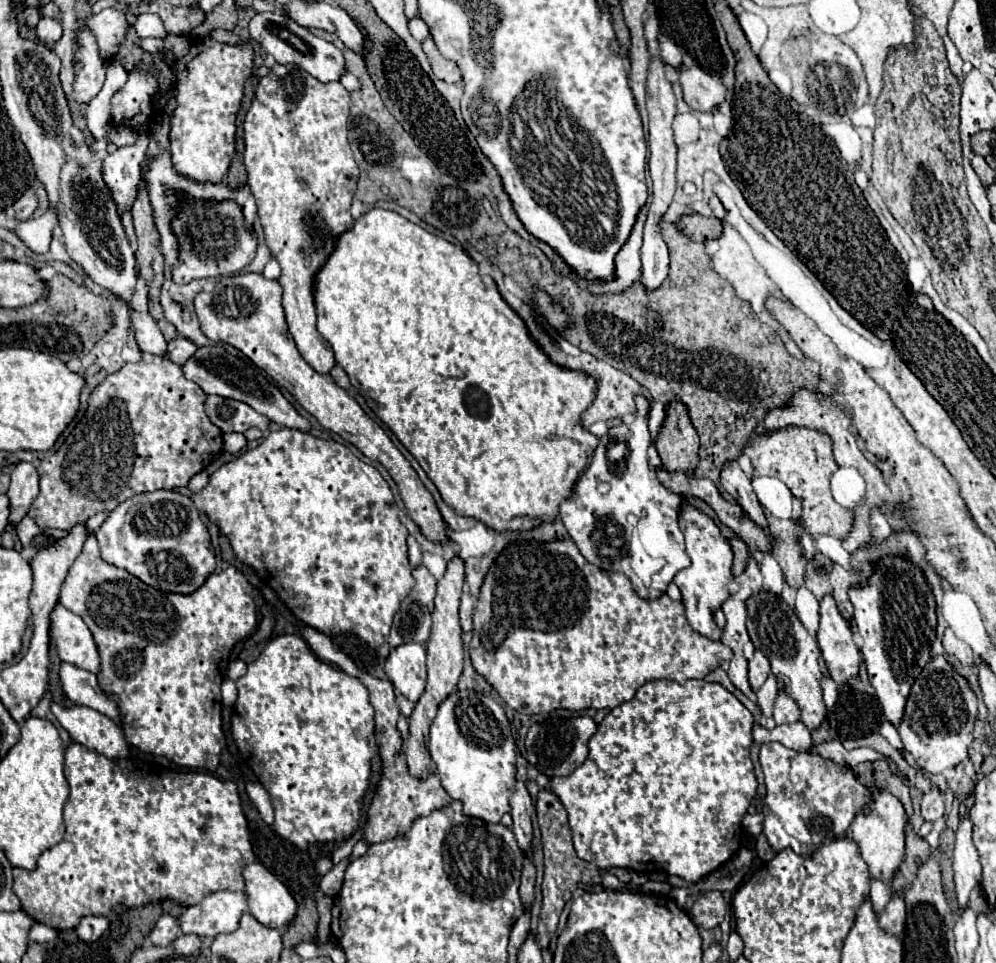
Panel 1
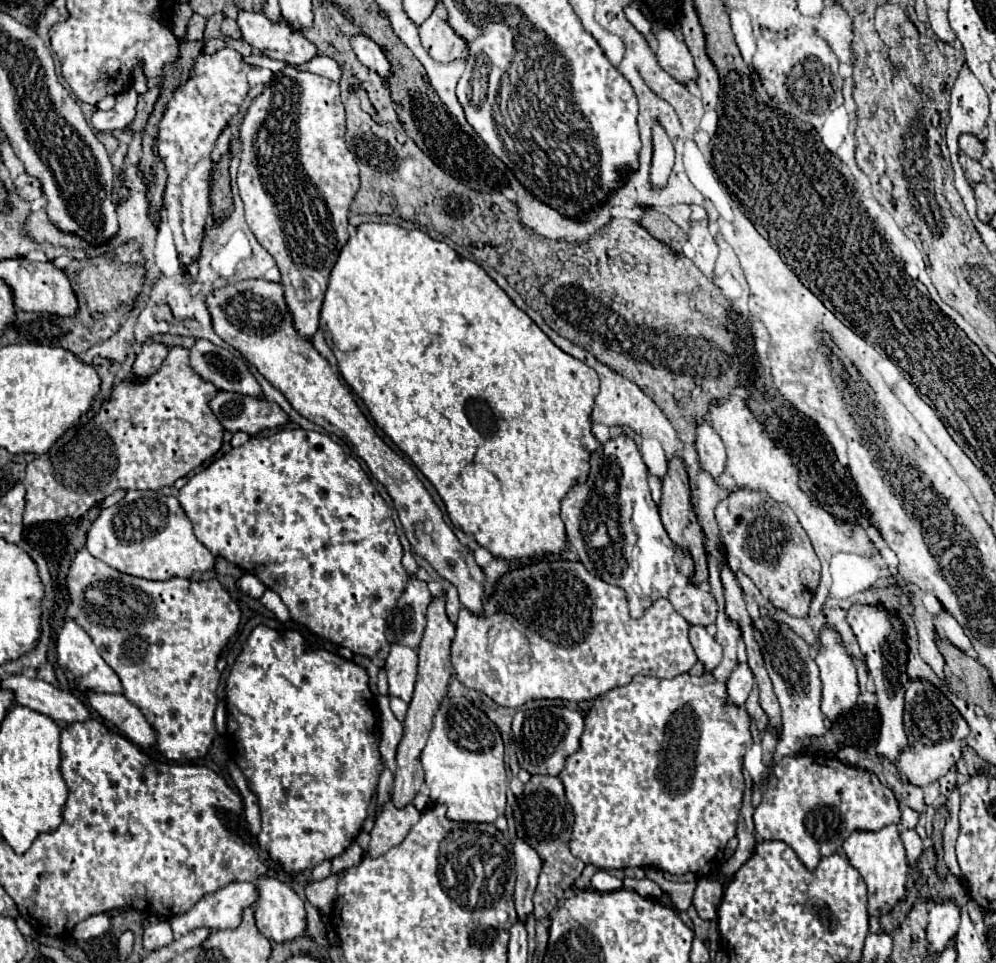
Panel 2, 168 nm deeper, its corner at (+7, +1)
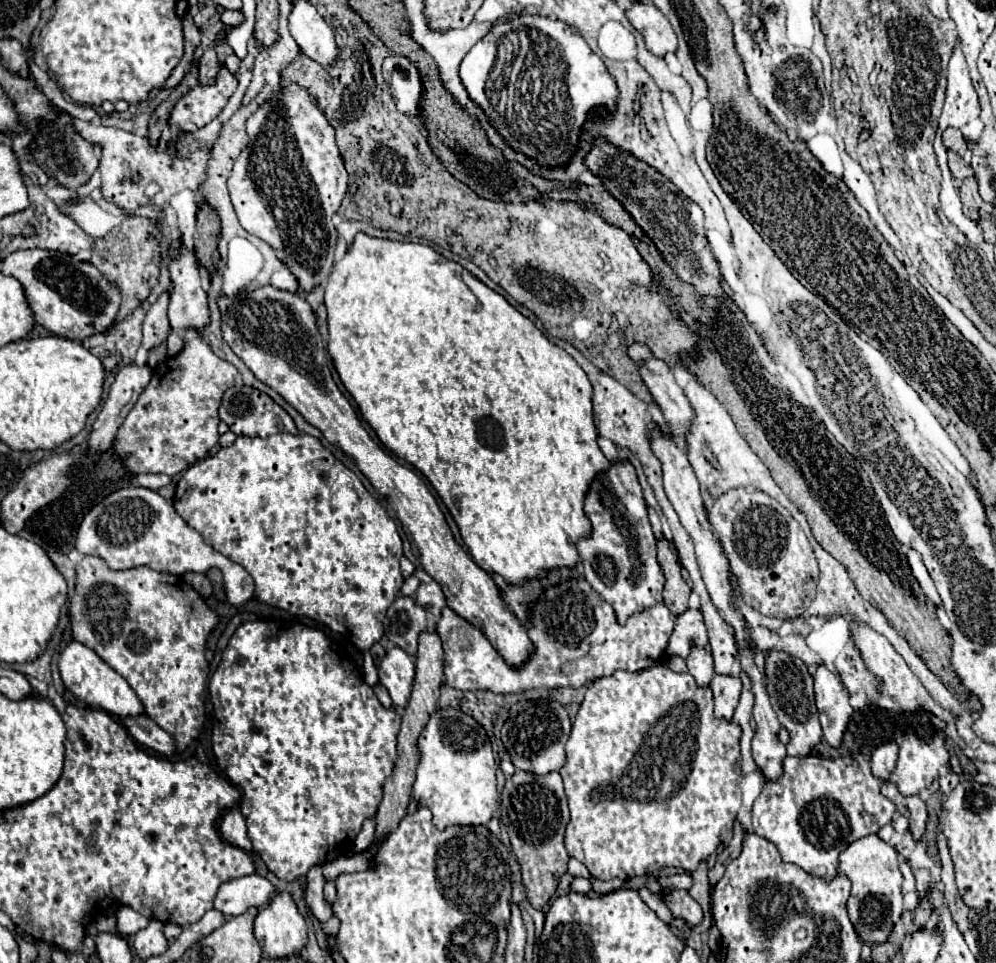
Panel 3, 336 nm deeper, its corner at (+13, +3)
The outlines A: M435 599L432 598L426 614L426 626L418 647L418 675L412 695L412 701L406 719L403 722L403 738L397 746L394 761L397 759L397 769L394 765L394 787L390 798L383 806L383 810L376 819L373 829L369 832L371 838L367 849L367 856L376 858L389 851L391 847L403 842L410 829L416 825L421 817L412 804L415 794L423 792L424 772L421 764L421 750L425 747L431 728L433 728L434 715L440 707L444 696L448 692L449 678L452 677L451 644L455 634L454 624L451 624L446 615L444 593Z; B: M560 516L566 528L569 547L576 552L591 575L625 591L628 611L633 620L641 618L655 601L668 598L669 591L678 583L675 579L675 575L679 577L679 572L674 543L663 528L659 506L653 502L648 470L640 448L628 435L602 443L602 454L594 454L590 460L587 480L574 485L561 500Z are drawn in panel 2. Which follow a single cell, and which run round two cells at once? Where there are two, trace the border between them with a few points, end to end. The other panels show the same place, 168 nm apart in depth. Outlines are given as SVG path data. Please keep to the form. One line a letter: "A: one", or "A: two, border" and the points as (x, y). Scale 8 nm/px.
A: two, border (389, 798), (391, 803), (398, 808), (409, 803), (411, 804)
B: one

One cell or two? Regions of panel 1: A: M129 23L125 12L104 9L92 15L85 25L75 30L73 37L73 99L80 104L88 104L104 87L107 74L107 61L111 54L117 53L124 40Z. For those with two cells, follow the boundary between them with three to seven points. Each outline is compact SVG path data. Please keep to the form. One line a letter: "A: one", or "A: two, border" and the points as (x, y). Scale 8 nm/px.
A: two, border (85, 25), (94, 34), (99, 52), (107, 60)

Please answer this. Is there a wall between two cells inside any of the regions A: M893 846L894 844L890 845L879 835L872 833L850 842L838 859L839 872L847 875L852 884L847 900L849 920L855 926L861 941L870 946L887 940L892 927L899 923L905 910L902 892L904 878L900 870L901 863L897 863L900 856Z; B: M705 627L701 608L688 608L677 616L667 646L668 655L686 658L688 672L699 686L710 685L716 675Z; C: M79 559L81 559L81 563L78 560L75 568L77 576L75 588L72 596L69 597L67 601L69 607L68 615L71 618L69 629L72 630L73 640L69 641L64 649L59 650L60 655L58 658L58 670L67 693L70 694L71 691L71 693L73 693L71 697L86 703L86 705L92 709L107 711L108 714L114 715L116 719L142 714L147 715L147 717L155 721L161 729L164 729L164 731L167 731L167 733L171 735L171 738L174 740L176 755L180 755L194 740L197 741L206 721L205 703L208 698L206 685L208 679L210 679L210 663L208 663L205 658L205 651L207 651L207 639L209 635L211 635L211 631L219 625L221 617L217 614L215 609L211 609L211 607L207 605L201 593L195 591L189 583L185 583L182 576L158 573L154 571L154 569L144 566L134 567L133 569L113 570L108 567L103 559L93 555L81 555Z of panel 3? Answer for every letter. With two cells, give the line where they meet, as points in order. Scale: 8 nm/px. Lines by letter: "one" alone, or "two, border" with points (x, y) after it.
A: one
B: two, border (709, 648), (694, 645), (689, 650), (686, 658)
C: two, border (73, 638), (94, 650), (129, 685), (142, 704), (144, 713)

